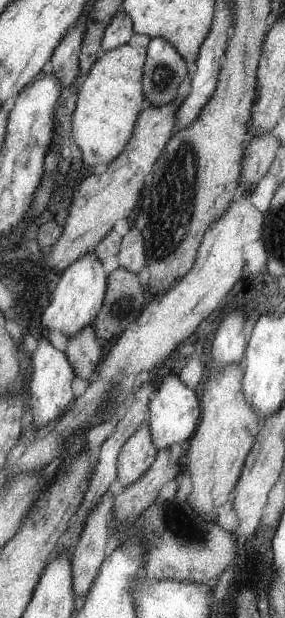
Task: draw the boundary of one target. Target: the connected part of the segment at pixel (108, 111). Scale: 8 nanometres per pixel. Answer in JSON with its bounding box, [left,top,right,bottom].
[69,43,145,168]

